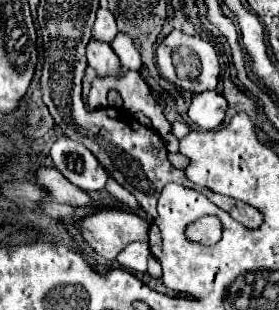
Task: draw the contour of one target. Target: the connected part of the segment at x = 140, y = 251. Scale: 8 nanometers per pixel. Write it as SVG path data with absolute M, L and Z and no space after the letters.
M135 242L135 244L127 244L127 248L123 248L123 252L119 252L115 260L123 268L135 272L147 272L147 258L149 258L147 242Z

